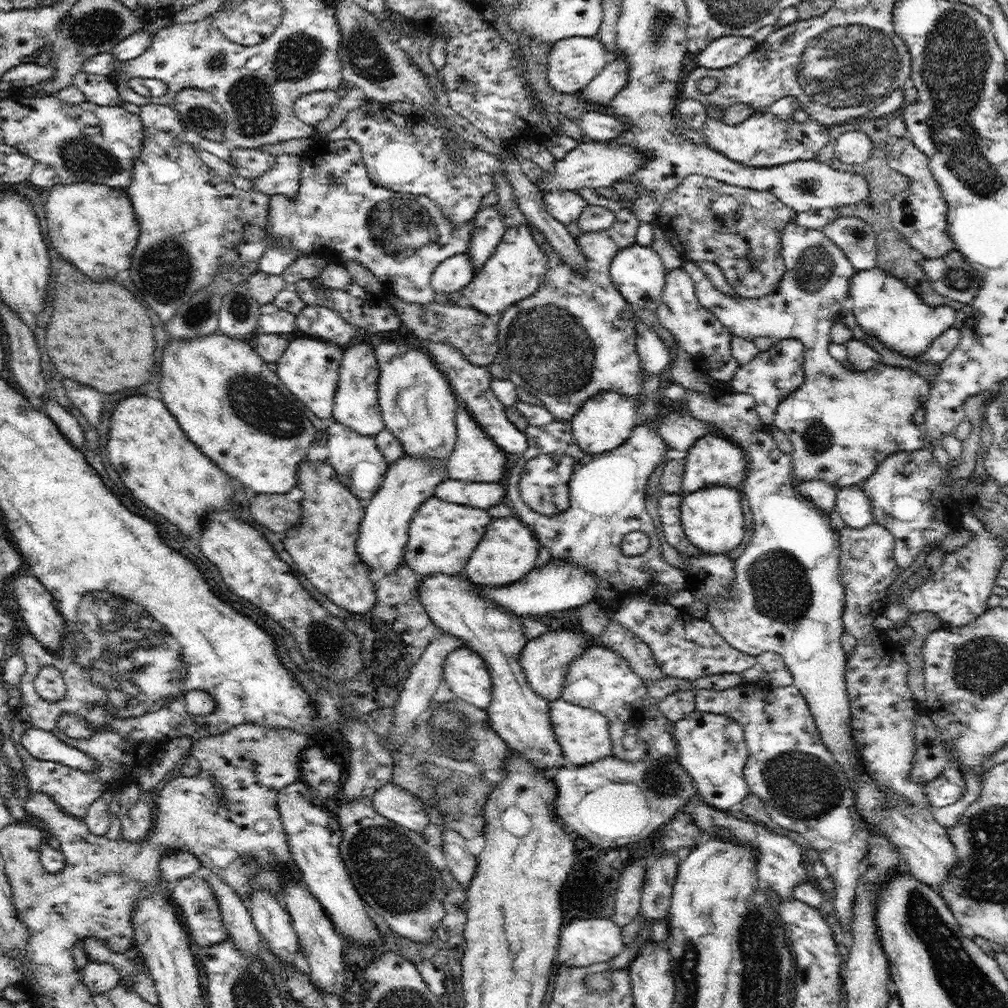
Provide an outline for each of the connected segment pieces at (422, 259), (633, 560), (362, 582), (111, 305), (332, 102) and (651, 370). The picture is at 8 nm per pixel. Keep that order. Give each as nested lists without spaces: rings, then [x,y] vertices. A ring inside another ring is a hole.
[[[314,139],[301,158],[302,171],[296,199],[292,201],[284,196],[271,198],[266,219],[266,228],[270,234],[268,242],[274,240],[274,244],[278,245],[270,245],[259,258],[260,272],[281,275],[291,261],[304,254],[322,255],[328,262],[337,265],[354,259],[370,269],[387,289],[405,302],[433,302],[436,292],[430,285],[432,272],[439,262],[455,254],[466,253],[474,232],[474,220],[454,225],[432,199],[424,195],[396,192],[374,184],[364,164],[361,146],[352,139]]]
[[[661,409],[660,419],[639,422],[632,436],[611,451],[588,454],[574,439],[569,424],[554,419],[551,424],[540,429],[528,426],[524,430],[528,447],[519,455],[510,476],[506,478],[505,499],[514,513],[528,528],[532,529],[539,546],[548,547],[552,559],[566,559],[580,563],[585,571],[595,572],[598,588],[592,601],[604,606],[605,611],[614,611],[629,599],[642,597],[648,603],[666,603],[677,591],[686,589],[686,576],[679,568],[668,564],[662,558],[660,539],[645,506],[650,474],[666,461],[669,448],[659,434],[666,409]],[[558,453],[576,459],[574,472],[569,482],[569,508],[552,516],[534,511],[520,496],[519,482],[524,465],[538,455]],[[641,530],[649,538],[649,548],[637,556],[623,554],[620,544],[628,532]]]
[[[326,460],[320,462],[304,462],[300,464],[300,472],[298,472],[298,486],[304,492],[304,500],[302,500],[302,518],[298,522],[298,532],[292,534],[292,530],[284,534],[284,547],[288,550],[288,554],[292,556],[292,560],[304,576],[308,576],[308,580],[322,593],[325,594],[334,604],[346,609],[348,612],[356,614],[364,614],[368,610],[372,610],[372,606],[376,604],[376,583],[371,580],[371,569],[360,559],[358,551],[356,551],[356,542],[360,536],[360,524],[364,518],[364,510],[360,504],[360,499],[354,496],[345,484],[342,484],[336,476],[336,471],[328,464]]]
[[[62,264],[56,278],[56,300],[54,300],[54,316],[48,326],[46,338],[48,354],[52,364],[56,364],[58,372],[66,378],[72,378],[80,384],[94,386],[98,392],[114,394],[126,388],[146,386],[152,378],[154,370],[154,328],[146,314],[146,308],[134,298],[130,290],[122,284],[108,280],[104,284],[94,284],[84,274],[80,274],[72,264]]]
[[[334,90],[310,92],[296,100],[294,113],[300,121],[315,127],[328,116],[332,107],[337,106],[339,102],[338,94]]]
[[[634,317],[633,320],[635,321],[636,350],[642,369],[646,376],[660,375],[668,366],[672,355],[662,338],[654,332],[654,328],[644,324],[640,318]]]

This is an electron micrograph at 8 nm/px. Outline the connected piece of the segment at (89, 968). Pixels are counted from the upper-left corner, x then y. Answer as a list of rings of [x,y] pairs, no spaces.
[[[90,960],[82,971],[82,982],[90,990],[91,994],[107,994],[120,981],[118,970],[108,962]]]

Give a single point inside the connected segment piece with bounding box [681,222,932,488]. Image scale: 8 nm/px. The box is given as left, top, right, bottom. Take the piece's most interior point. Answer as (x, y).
(841, 424)

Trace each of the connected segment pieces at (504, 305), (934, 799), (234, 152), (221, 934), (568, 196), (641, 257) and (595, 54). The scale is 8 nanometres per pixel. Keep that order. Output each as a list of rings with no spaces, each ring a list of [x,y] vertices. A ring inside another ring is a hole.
[[[512,226],[504,231],[502,240],[484,267],[461,290],[463,303],[490,318],[498,319],[509,307],[525,300],[544,284],[548,272],[548,255],[534,240],[528,226]]]
[[[951,765],[946,766],[935,780],[924,786],[929,805],[937,808],[955,804],[965,794],[963,772],[960,768]]]
[[[230,148],[230,157],[235,170],[242,178],[254,181],[256,177],[264,175],[264,172],[274,167],[276,156],[266,154],[262,150],[251,148]]]
[[[198,874],[184,877],[176,883],[172,896],[186,919],[192,942],[204,948],[231,938],[223,924],[220,903],[206,879]]]
[[[550,189],[543,194],[546,210],[562,224],[568,225],[578,218],[587,206],[586,201],[577,191]]]
[[[634,244],[623,248],[612,259],[609,272],[620,295],[632,307],[657,311],[662,304],[665,285],[664,263],[662,263],[660,255],[651,247]]]
[[[572,36],[553,44],[547,56],[547,79],[559,92],[574,94],[584,87],[606,66],[609,55],[597,37]]]

